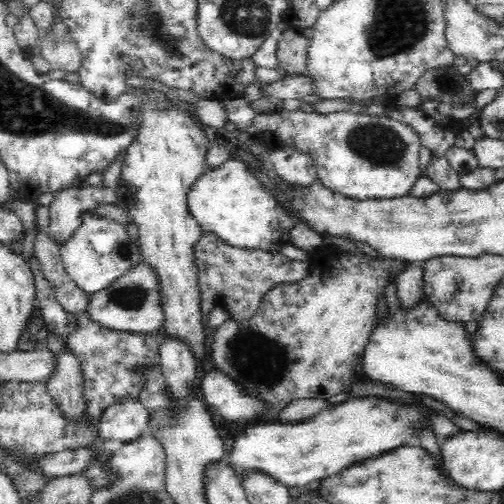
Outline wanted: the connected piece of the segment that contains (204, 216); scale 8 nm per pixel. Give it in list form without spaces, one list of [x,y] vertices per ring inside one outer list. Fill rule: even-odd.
[[[230,157],[217,167],[206,167],[190,185],[188,192],[185,192],[185,203],[189,215],[198,223],[202,233],[212,233],[225,244],[244,251],[279,252],[280,248],[288,243],[287,234],[295,228],[293,219],[273,202],[261,178],[256,177],[248,164],[234,157]]]

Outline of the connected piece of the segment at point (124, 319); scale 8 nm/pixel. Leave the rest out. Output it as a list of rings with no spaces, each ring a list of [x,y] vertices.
[[[145,261],[132,266],[124,276],[113,280],[104,290],[91,295],[88,315],[112,330],[134,334],[159,334],[164,326],[166,313],[162,307],[163,294],[158,279],[152,266]]]

